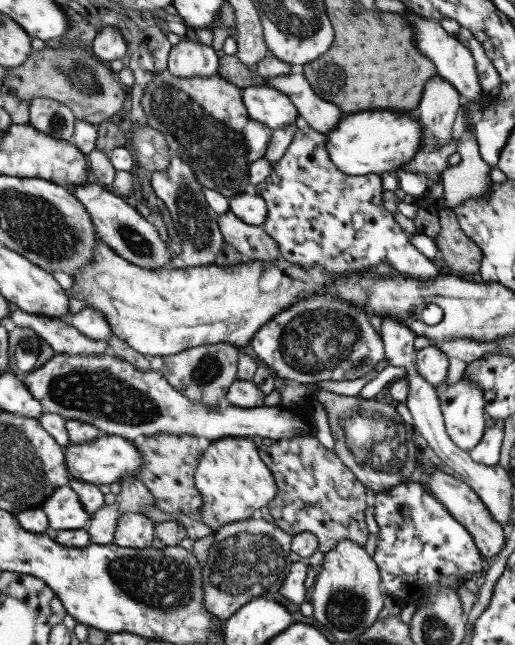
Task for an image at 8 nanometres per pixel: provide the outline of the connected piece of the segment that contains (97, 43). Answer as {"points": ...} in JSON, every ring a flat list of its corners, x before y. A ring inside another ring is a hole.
{"points":[[111,25,103,27,88,46,97,59,107,64,111,60,124,60,127,57,127,45,123,41,121,31]]}

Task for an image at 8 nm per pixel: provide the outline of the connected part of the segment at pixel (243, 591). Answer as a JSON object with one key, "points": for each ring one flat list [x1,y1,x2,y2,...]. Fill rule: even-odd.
{"points":[[258,515,221,526,212,536,208,556,202,564,204,608,223,622,255,597,287,604,278,591,293,564,289,559,291,537,275,523,269,523]]}

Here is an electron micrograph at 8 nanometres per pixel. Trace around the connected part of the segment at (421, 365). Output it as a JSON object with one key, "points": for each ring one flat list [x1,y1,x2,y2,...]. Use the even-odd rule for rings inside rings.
{"points":[[427,345,415,353,415,370,431,386,439,386,445,381,448,358,435,345]]}

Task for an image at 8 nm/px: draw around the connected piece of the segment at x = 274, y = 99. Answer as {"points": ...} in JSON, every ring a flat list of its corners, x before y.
{"points":[[265,84,245,87,241,98,249,118,271,131,301,123,289,98]]}

